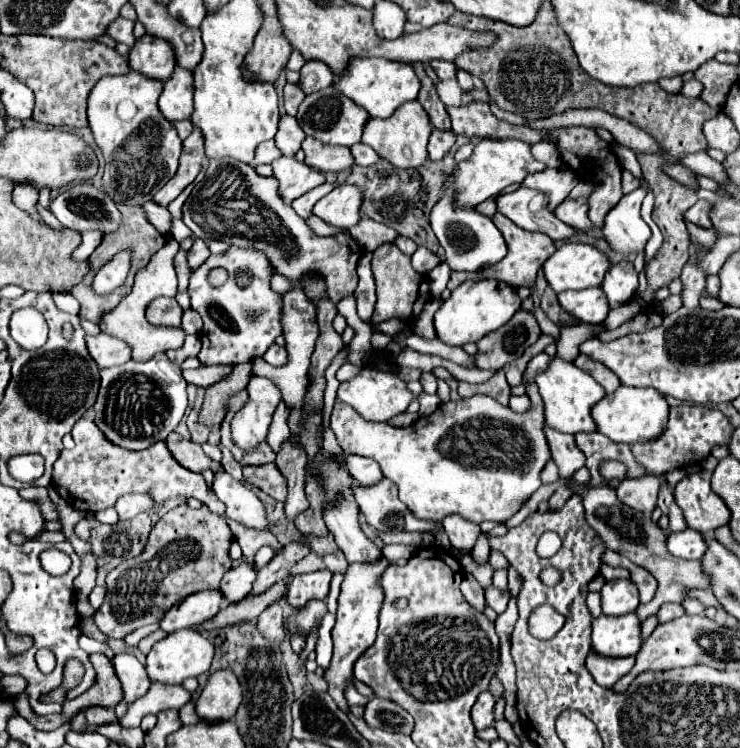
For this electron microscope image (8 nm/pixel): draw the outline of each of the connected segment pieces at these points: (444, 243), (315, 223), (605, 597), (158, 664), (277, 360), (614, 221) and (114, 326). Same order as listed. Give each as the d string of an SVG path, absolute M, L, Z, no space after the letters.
M446 192L432 208L430 212L430 226L440 242L440 246L446 250L446 264L452 270L482 270L496 262L500 262L506 256L506 244L500 234L500 230L494 226L490 216L480 214L476 208L464 208L456 204L454 192Z
M310 216L306 222L308 222L308 226L310 226L316 234L322 234L322 236L328 236L328 234L342 234L342 232L346 232L344 228L330 226L328 222L324 222L324 220L318 218L318 216Z
M610 580L602 588L602 612L608 616L622 616L638 608L638 588L632 580Z
M178 630L168 634L164 640L156 642L146 656L146 672L152 682L162 684L182 684L186 678L196 678L208 672L214 658L214 646L196 630Z
M274 344L274 346L270 346L268 352L264 354L264 360L266 360L268 364L272 364L272 366L282 366L282 364L286 364L286 350L280 348L278 344Z
M636 188L634 192L622 196L622 202L618 202L606 214L602 236L620 254L642 252L650 238L650 228L640 216L640 204L644 194L646 192L642 188Z
M168 238L168 242L160 248L160 252L154 254L150 264L136 274L132 292L114 310L106 312L106 316L102 316L102 320L98 324L102 332L118 336L124 342L128 342L132 348L134 360L150 360L158 352L166 352L170 348L182 348L182 344L184 344L184 338L186 338L184 330L176 330L176 328L168 328L168 326L154 326L144 316L148 304L154 298L176 296L176 292L178 292L176 290L176 272L174 272L174 264L172 264L176 252L178 252L178 242L174 238Z

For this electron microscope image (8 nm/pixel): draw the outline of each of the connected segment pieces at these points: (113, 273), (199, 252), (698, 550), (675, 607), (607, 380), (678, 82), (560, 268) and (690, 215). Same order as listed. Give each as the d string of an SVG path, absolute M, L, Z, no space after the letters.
M120 252L120 254L114 256L112 262L108 262L106 266L100 268L100 272L94 276L92 288L98 294L110 294L112 290L116 290L118 286L124 284L128 270L130 270L130 254Z
M196 238L196 240L194 240L194 246L192 246L190 252L188 252L188 264L190 264L190 268L196 270L198 266L204 264L204 260L206 260L208 256L210 256L210 250L208 250L206 242L200 240L200 238Z
M698 530L670 532L668 550L678 558L700 560L706 554L706 536Z
M664 604L658 612L658 618L660 618L660 622L670 622L670 620L682 616L682 614L684 614L682 604Z
M580 354L580 356L574 360L574 364L576 364L578 368L586 370L590 376L594 376L596 382L598 382L608 394L612 394L612 392L620 386L618 376L614 376L614 372L610 372L610 368L606 368L604 364L598 364L598 362L594 362L594 360L590 360L588 356L582 356L582 354Z
M680 76L672 78L661 78L658 84L668 93L678 94L682 88L683 81Z
M570 242L558 248L546 262L544 274L554 292L584 290L600 286L604 274L610 268L610 260L592 244Z
M698 200L692 208L688 208L684 212L684 220L694 222L700 228L712 228L710 218L708 218L708 210L710 210L710 204L706 200Z

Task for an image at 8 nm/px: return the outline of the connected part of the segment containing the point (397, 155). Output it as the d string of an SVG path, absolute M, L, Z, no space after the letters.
M414 100L414 102L406 102L398 108L398 112L394 112L394 116L386 118L386 120L378 120L378 118L370 118L368 124L364 126L364 134L362 134L362 142L368 144L370 148L376 150L376 154L390 162L396 168L408 170L408 168L420 168L426 158L426 146L428 146L428 138L430 138L432 126L430 126L430 118L426 114L426 110Z

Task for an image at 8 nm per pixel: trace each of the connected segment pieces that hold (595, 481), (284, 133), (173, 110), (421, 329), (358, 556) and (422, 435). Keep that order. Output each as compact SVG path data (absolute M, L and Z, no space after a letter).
M592 432L592 434L578 434L576 436L578 448L582 448L584 456L586 456L586 468L590 470L590 482L586 486L600 486L602 484L602 476L598 472L598 466L602 460L606 458L614 458L624 462L630 468L630 476L646 476L646 468L640 468L640 464L634 460L630 446L626 444L616 444L612 442L608 436L600 434L600 432Z
M286 114L280 118L276 144L284 156L294 156L296 150L300 150L300 144L305 137L306 134L295 117Z
M176 66L174 74L170 76L170 80L164 82L164 92L162 92L160 100L158 100L160 112L170 122L186 120L194 112L192 96L194 96L192 72L186 70L186 68L178 68Z
M438 298L438 300L428 300L426 306L424 306L424 310L418 314L418 318L414 318L412 330L414 330L416 334L420 334L422 338L428 338L428 340L430 340L430 338L436 338L432 318L434 318L434 312L440 308L440 304L442 304L440 298Z
M334 500L324 508L324 522L334 536L338 548L344 552L346 560L368 562L382 556L380 548L364 536L358 524L358 504L354 500Z
M534 380L526 382L526 396L530 396L530 408L524 414L516 414L490 396L472 396L466 400L444 402L434 414L418 418L408 428L366 422L354 408L336 398L330 426L344 454L366 456L380 464L382 474L398 486L400 500L414 512L414 516L442 522L448 514L460 514L470 522L506 522L522 508L532 492L540 488L540 470L550 460L550 446L542 432L542 398L538 396L538 388L534 388Z

